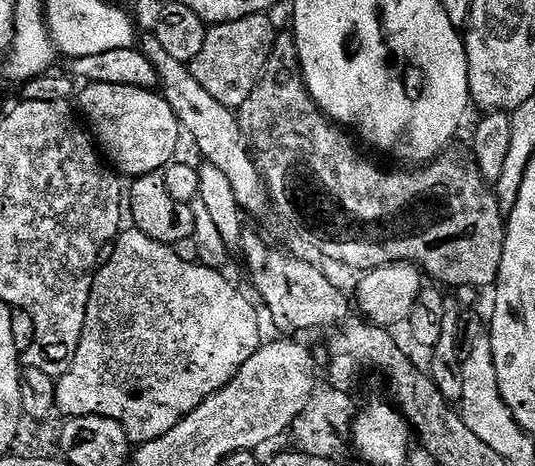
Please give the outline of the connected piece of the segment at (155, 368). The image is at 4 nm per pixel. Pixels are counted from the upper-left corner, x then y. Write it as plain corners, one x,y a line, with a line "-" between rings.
137,228
121,232
111,249
112,258
108,262
105,260
92,278
92,290
86,307
86,323
82,327
82,339
78,343
78,351
74,355
74,363
70,371
63,373
57,380
56,407
61,414
64,412
65,418
98,415
106,419
114,419
122,423
129,441
143,443
150,439
158,439
166,431
170,431
170,427
174,427
181,421
186,410
201,405
209,393
215,393
227,381
234,379
234,375
238,375
242,363
246,363
246,359
250,359
250,355
254,355
254,351
262,344
260,317
256,314
255,307
223,277
225,274
221,270
178,259
173,246
158,243

